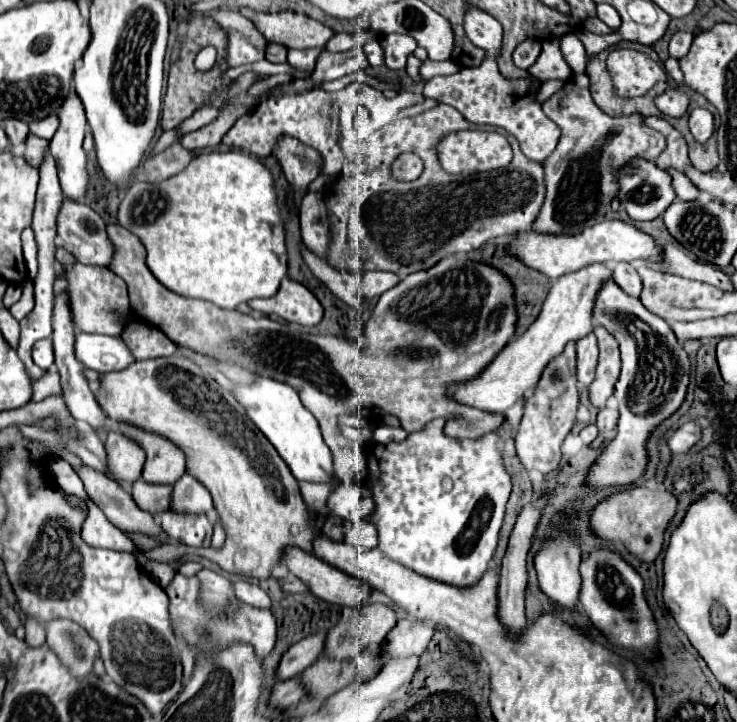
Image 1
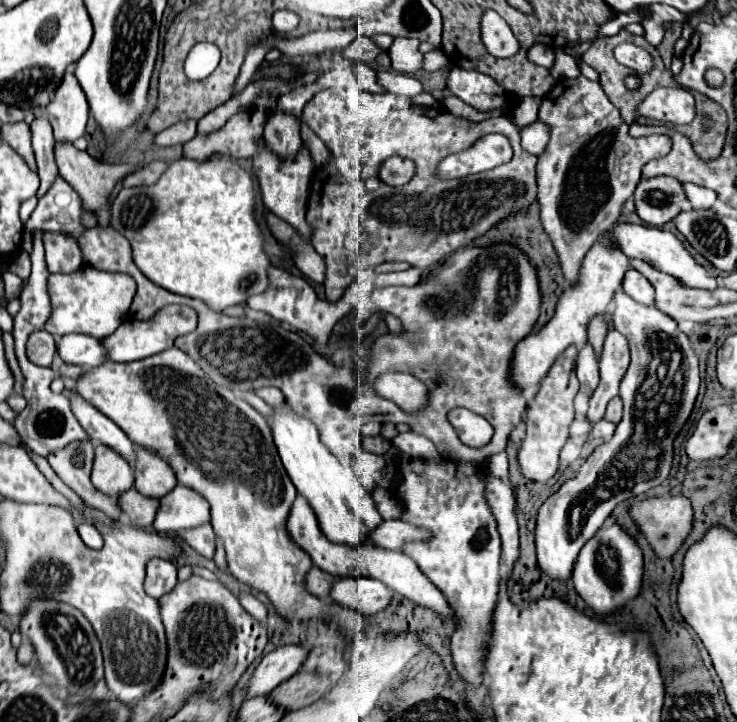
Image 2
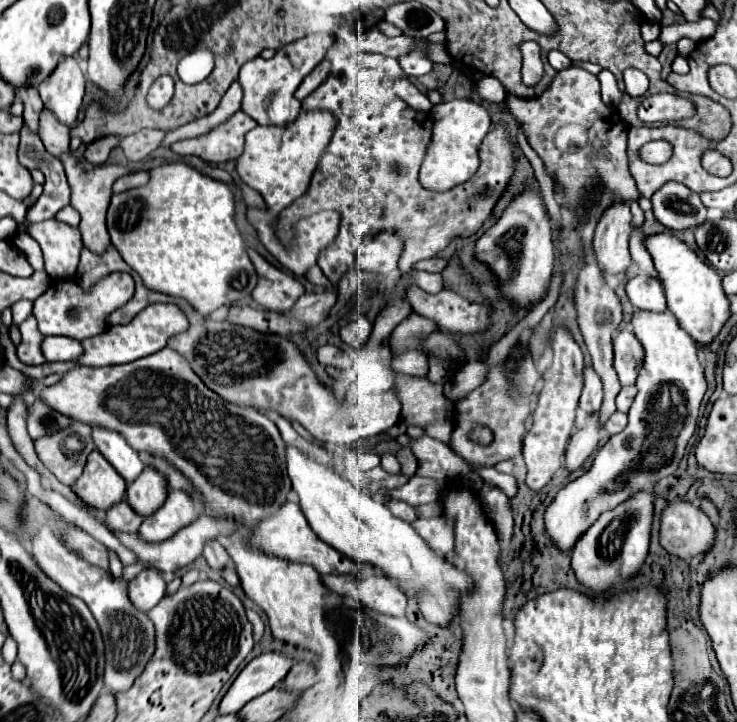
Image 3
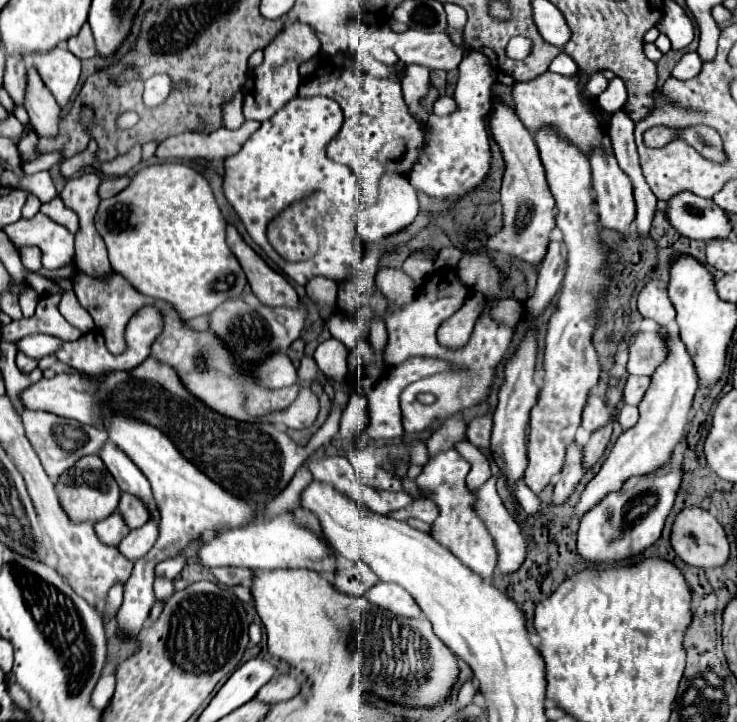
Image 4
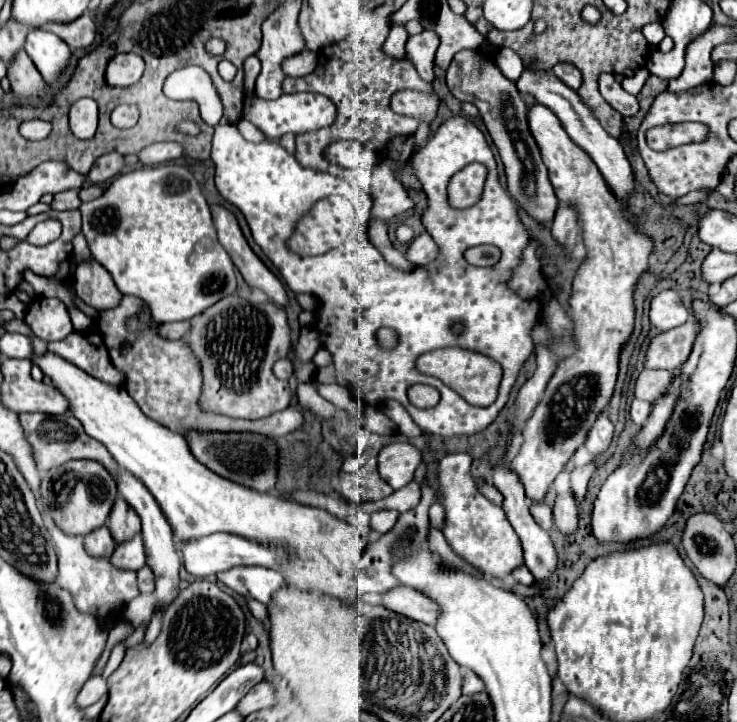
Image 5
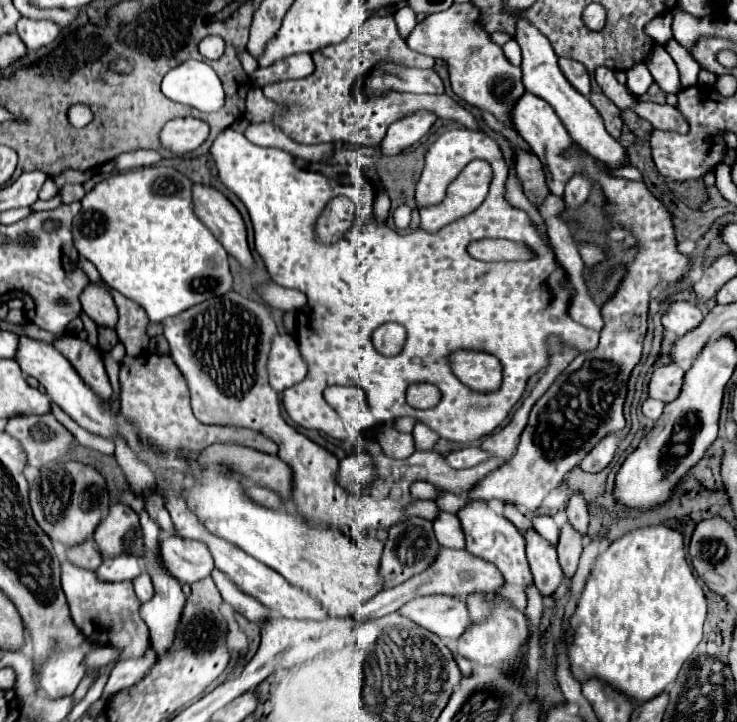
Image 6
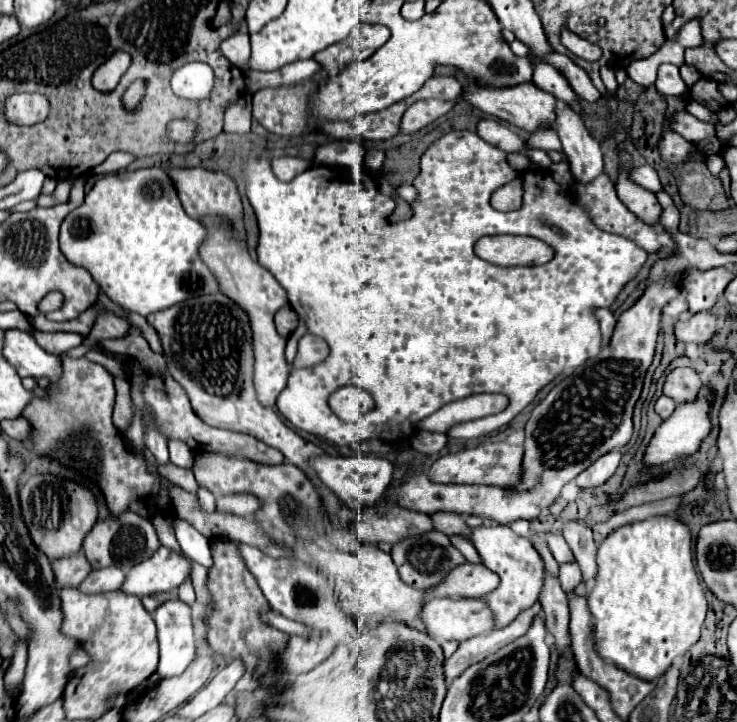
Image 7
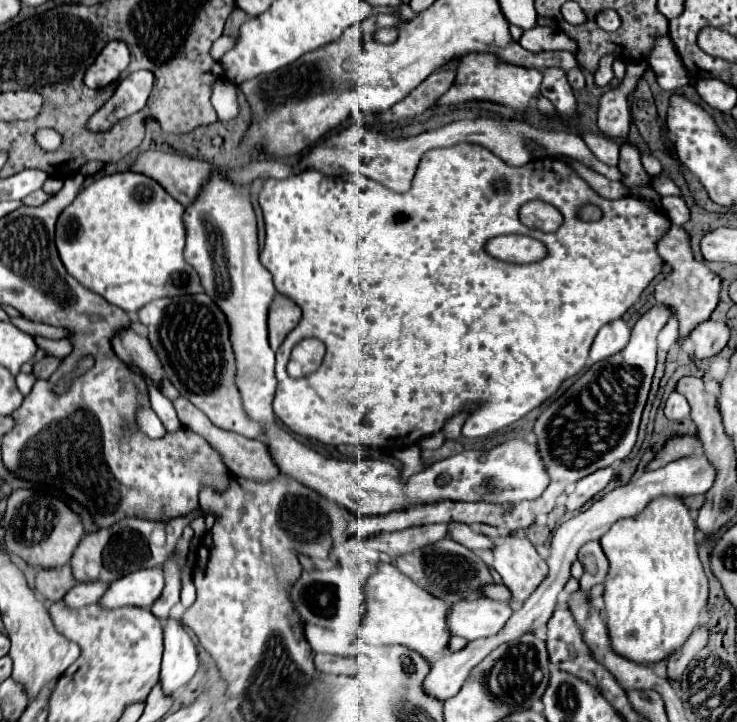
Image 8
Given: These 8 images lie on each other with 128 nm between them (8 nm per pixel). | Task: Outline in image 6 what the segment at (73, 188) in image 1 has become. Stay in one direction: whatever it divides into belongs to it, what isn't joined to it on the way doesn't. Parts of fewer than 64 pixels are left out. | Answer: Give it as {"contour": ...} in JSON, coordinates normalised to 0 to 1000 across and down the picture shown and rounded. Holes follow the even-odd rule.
{"contour":[[[30,22],[22,33],[22,44],[38,66],[49,69],[60,61],[68,61],[81,42],[79,42],[79,33],[73,33],[71,28],[41,28]]]}

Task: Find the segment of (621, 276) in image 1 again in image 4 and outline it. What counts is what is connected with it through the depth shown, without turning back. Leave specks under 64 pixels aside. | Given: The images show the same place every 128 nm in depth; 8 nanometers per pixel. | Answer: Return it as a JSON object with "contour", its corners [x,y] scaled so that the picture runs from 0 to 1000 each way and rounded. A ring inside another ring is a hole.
{"contour":[[[882,388],[866,404],[866,429],[874,440],[885,440],[898,454],[912,454],[917,443],[917,429],[906,413],[906,393],[896,388]]]}

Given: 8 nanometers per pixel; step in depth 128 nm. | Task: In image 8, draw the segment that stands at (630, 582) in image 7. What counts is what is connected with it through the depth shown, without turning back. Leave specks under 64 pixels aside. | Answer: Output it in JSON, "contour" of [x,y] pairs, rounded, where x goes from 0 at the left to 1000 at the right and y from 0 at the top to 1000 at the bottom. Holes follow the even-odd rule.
{"contour":[[[893,687],[866,715],[839,720],[825,740],[817,742],[814,753],[828,776],[828,792],[822,798],[820,837],[825,848],[825,873],[830,898],[858,914],[887,920],[906,911],[925,895],[950,861],[950,848],[961,834],[961,801],[947,773],[944,759],[944,723],[936,704],[923,687]]]}

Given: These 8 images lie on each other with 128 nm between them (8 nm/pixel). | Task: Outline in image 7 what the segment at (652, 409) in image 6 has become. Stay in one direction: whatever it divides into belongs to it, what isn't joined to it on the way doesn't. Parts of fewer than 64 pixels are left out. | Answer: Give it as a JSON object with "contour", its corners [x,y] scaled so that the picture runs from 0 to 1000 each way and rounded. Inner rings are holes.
{"contour":[[[898,548],[890,557],[890,573],[896,573],[901,582],[915,571],[915,565],[917,565],[917,557],[912,551],[906,551],[906,548]]]}

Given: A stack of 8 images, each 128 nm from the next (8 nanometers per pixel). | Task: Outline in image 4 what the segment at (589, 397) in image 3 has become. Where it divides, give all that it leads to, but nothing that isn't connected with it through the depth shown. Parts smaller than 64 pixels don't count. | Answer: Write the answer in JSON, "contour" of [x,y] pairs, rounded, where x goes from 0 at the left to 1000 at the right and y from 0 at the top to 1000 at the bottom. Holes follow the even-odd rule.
{"contour":[[[801,546],[798,551],[798,560],[792,565],[792,573],[790,573],[790,593],[798,596],[801,601],[809,598],[811,593],[820,593],[825,587],[825,565],[822,560],[817,557],[817,551],[806,551]]]}

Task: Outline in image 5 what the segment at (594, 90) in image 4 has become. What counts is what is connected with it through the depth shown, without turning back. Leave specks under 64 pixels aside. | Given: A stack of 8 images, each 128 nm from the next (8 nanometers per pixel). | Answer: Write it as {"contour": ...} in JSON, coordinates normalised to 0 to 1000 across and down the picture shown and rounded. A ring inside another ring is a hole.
{"contour":[[[814,102],[811,108],[814,116],[814,130],[839,152],[844,155],[844,161],[860,161],[868,152],[868,144],[863,139],[863,133],[852,130],[841,114],[836,114],[833,102]]]}

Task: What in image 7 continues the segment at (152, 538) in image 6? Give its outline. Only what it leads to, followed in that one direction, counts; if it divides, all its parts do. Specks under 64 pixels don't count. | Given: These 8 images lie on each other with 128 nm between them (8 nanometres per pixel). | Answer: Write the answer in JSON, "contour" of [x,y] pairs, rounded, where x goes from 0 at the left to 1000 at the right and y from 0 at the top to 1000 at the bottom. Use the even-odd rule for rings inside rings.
{"contour":[[[236,828],[206,848],[206,856],[214,867],[217,886],[214,934],[217,939],[244,936],[266,911],[258,839]]]}

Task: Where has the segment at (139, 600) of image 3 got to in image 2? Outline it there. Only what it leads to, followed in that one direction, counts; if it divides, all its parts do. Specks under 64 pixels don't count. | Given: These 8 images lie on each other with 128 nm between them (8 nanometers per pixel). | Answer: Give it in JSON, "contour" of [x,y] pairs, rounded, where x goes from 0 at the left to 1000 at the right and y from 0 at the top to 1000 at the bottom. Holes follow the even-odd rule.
{"contour":[[[198,795],[195,803],[195,820],[206,828],[217,828],[228,823],[239,812],[239,795]]]}

